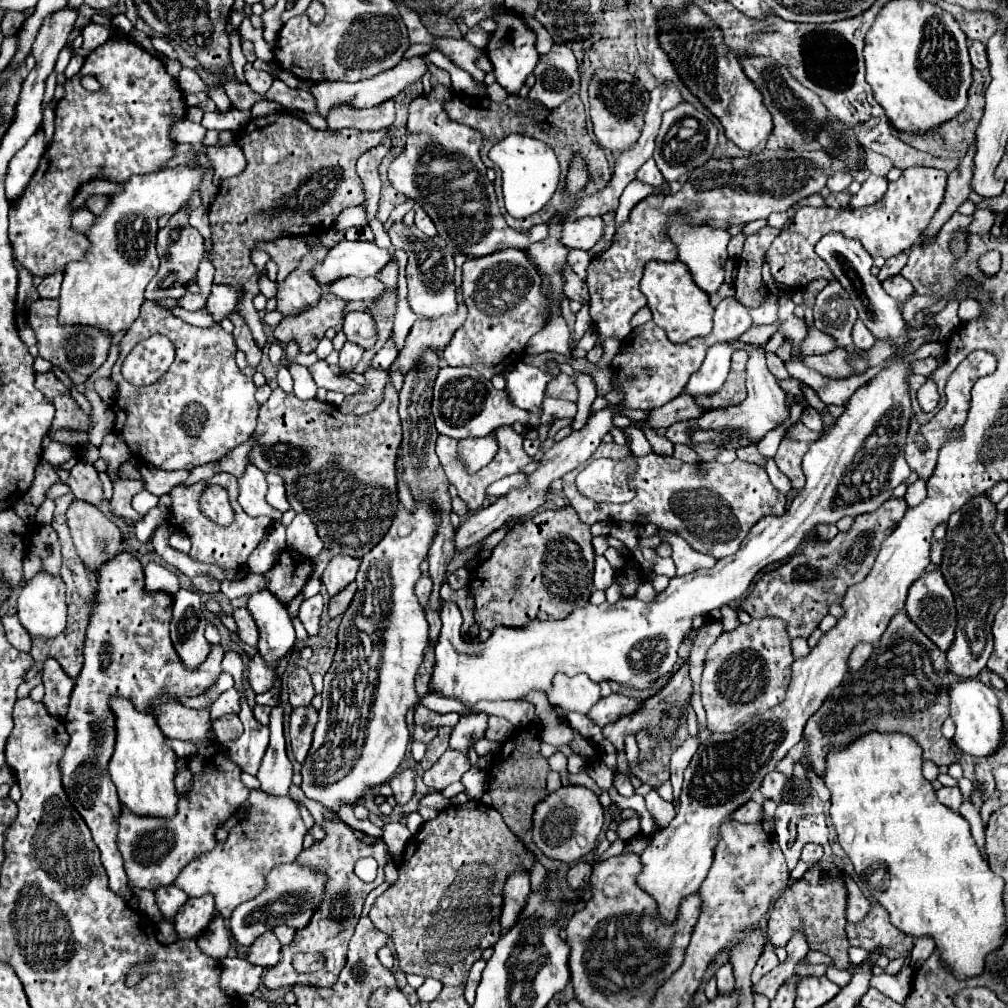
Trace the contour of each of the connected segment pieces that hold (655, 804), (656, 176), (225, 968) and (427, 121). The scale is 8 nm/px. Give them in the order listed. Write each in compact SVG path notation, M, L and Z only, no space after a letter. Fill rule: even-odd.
M652 789L644 799L646 799L646 809L648 809L650 815L654 817L656 825L658 825L660 829L664 829L664 827L672 821L672 817L676 815L674 803L672 803L672 801L664 801L664 799L658 795L656 789Z
M648 159L638 171L636 171L636 181L642 181L642 183L648 183L648 185L654 185L654 187L660 187L660 185L666 185L662 173L658 171L656 163L652 159Z
M230 959L222 961L222 985L226 993L236 993L236 997L250 995L258 989L262 981L264 969L260 965L252 965L246 959Z
M438 85L436 89L432 89L430 97L422 95L410 103L406 147L392 161L388 169L388 179L396 191L420 203L420 207L434 221L438 235L446 241L450 251L464 253L468 257L486 257L508 247L526 251L530 243L546 237L548 227L536 225L528 233L520 233L506 225L498 207L494 183L488 181L486 167L480 159L480 147L484 141L482 133L470 129L468 125L454 123L442 111L442 103L448 99L450 91L452 89ZM434 157L448 159L448 173L432 173L434 163L438 163L438 169L442 167L442 161Z

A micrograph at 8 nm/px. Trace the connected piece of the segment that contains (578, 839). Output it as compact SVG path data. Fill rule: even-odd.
M564 785L536 805L534 843L550 857L564 863L576 863L594 851L604 827L604 807L598 795L582 785Z

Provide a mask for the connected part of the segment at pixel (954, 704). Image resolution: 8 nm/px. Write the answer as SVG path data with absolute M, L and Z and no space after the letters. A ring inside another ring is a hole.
M948 671L948 675L950 675L948 701L950 701L950 717L956 723L956 735L954 735L956 745L960 745L964 753L976 757L986 757L994 753L1002 733L1002 719L994 691L986 687L978 677L964 679L964 677L956 677L952 671Z

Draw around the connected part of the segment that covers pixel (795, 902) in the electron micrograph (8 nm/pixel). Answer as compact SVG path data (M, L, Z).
M820 859L804 873L802 879L792 883L774 903L774 909L766 925L766 937L774 947L786 947L790 937L800 931L804 933L812 951L826 953L834 961L836 969L846 971L850 965L848 957L850 943L846 937L846 907L848 891L842 871L832 861Z

